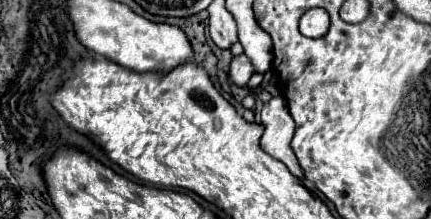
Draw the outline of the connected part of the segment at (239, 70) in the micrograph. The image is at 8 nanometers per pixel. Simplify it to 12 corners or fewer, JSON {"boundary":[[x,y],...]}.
{"boundary":[[245,54],[231,62],[231,80],[249,88],[255,66]]}

